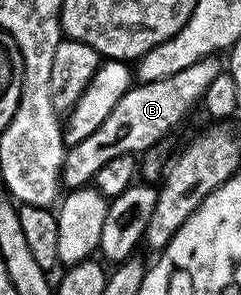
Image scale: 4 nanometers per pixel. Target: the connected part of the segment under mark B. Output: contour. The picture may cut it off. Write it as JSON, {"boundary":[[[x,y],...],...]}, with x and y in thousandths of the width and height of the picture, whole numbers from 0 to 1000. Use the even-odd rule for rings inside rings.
{"boundary":[[[888,186],[793,214],[793,227],[776,227],[776,241],[743,241],[743,254],[556,285],[494,336],[473,373],[402,441],[324,492],[282,495],[261,576],[266,624],[290,644],[365,631],[411,573],[432,556],[461,553],[461,539],[515,519],[585,525],[610,505],[664,495],[664,478],[797,376],[801,353],[813,342],[822,353],[846,332],[859,295],[876,295],[892,271],[892,254],[921,244],[921,197]]]}

